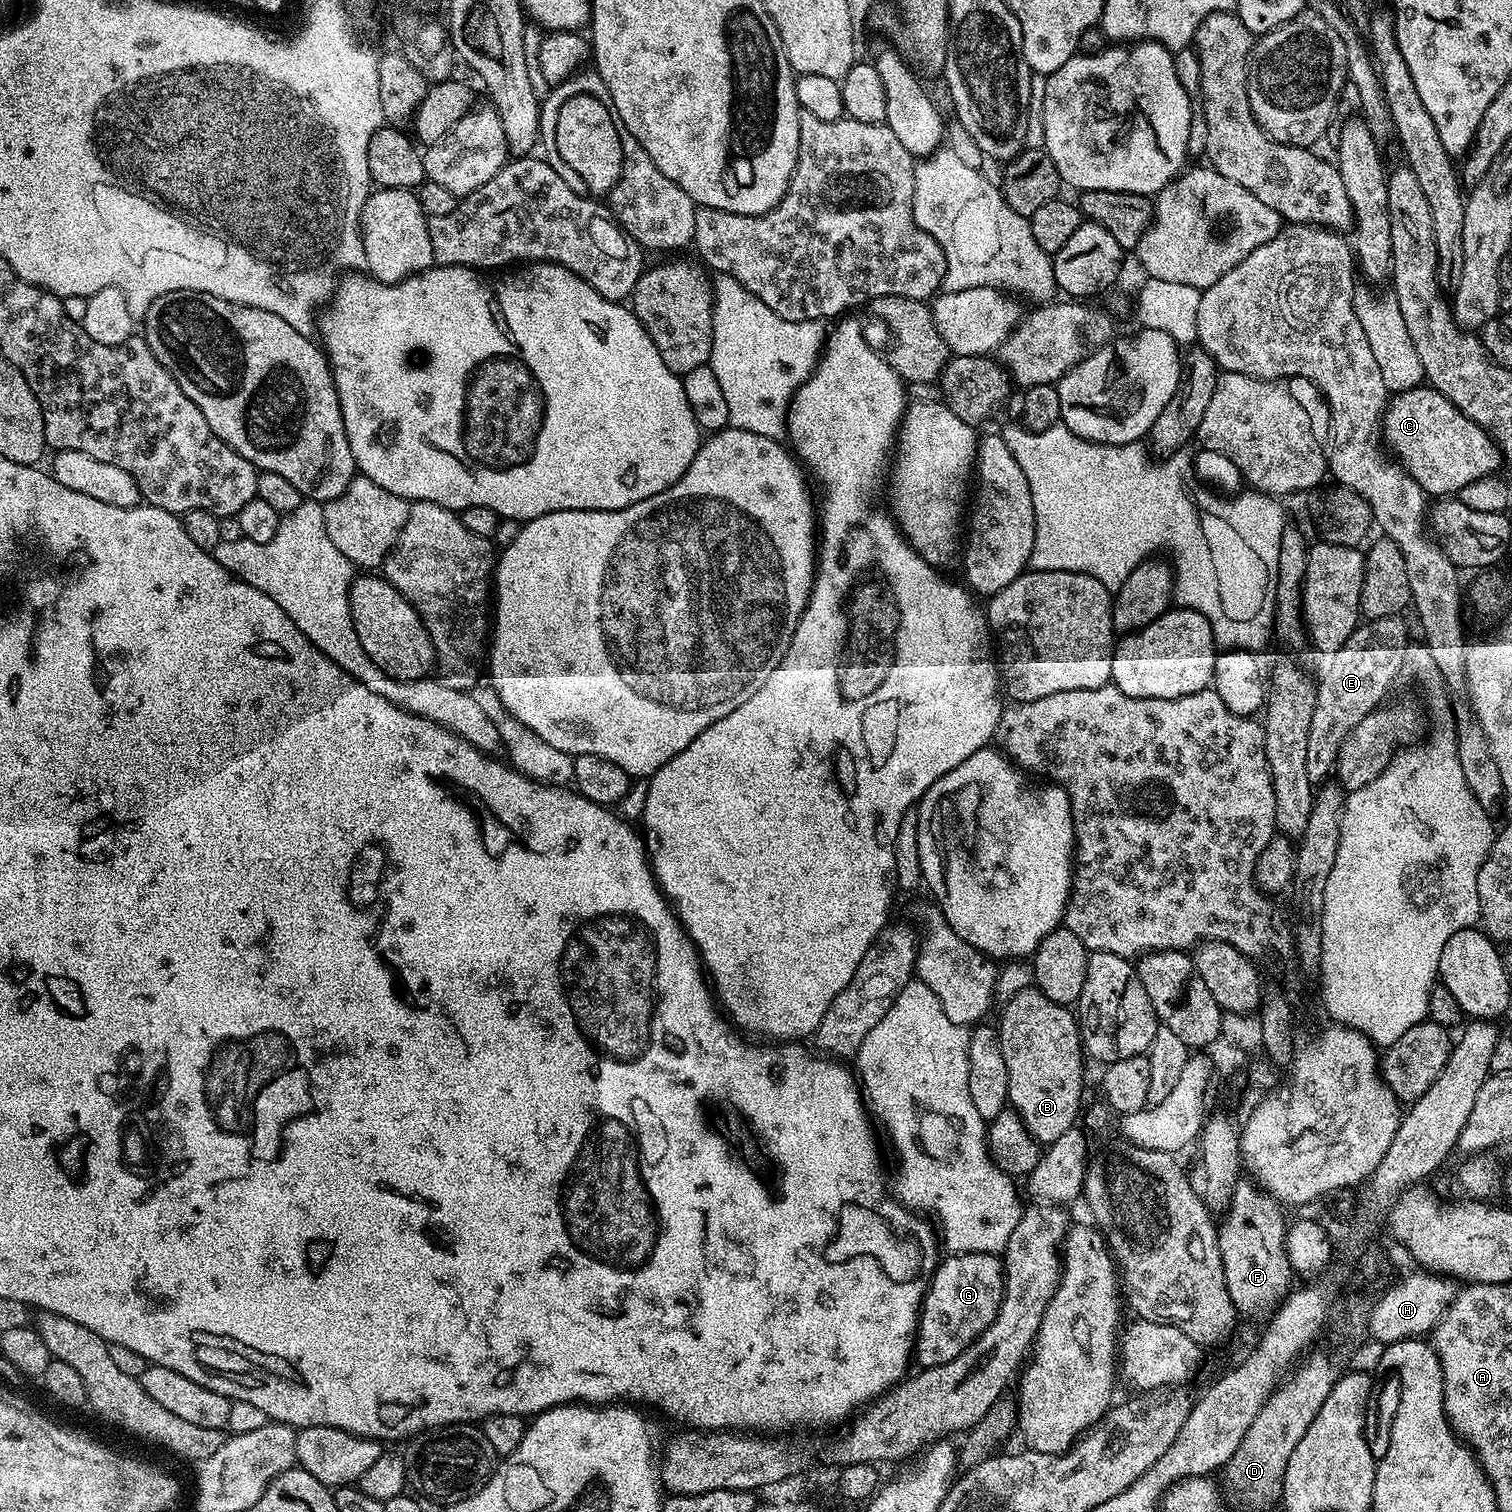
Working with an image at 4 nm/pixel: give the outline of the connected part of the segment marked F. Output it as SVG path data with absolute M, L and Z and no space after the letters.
M1241 1182L1236 1185L1223 1213L1224 1221L1219 1221L1226 1290L1230 1290L1230 1298L1241 1317L1260 1316L1263 1312L1268 1314L1278 1309L1293 1287L1294 1273L1284 1248L1286 1219L1283 1211L1280 1201L1263 1188L1252 1182Z

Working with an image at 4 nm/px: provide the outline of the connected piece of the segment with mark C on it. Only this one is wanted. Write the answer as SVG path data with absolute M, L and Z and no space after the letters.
M1431 386L1397 392L1389 399L1382 421L1382 440L1390 449L1391 455L1432 498L1448 498L1459 494L1462 486L1483 476L1499 473L1502 468L1500 445L1492 440L1491 434L1470 418L1466 418L1466 414L1462 414L1462 410L1454 406L1454 402L1450 402L1437 388Z

